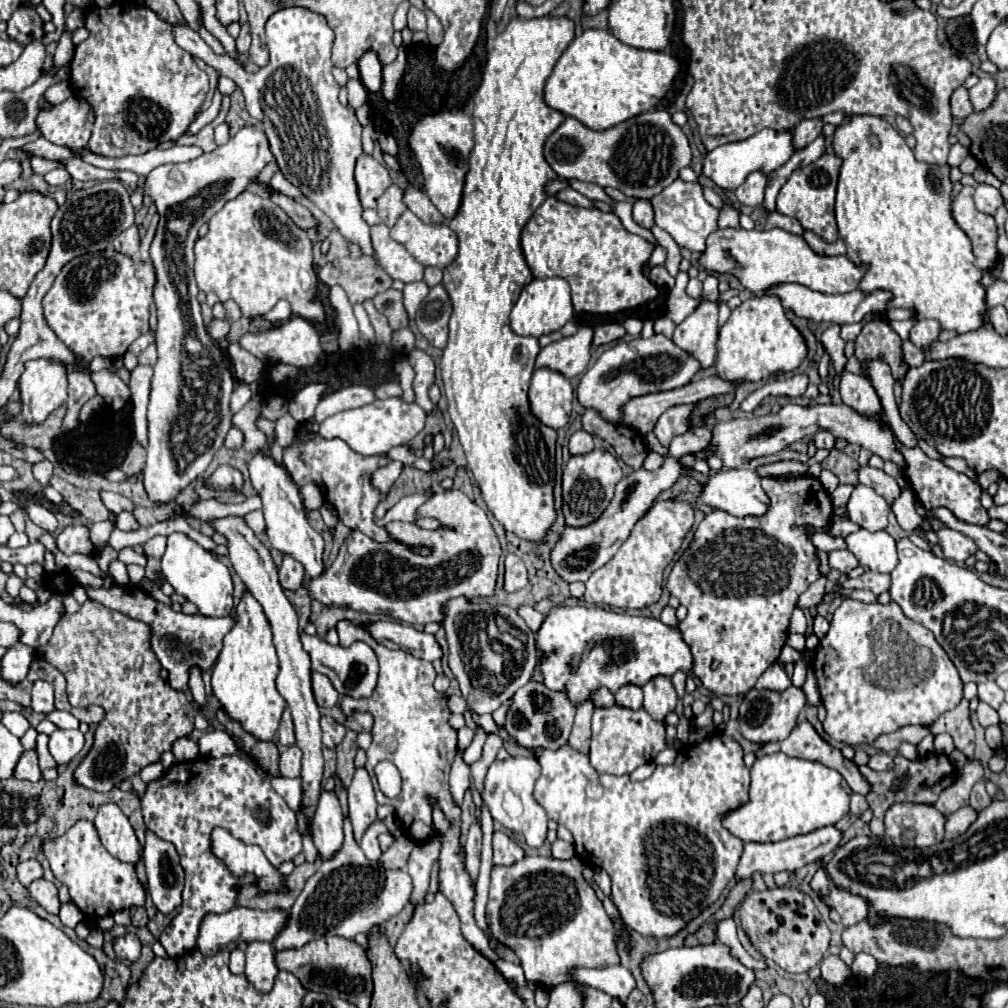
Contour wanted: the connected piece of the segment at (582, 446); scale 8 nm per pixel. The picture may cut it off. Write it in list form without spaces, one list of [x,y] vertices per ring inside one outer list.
[[[575,432],[569,438],[569,452],[571,454],[587,454],[593,450],[593,436],[587,432]]]

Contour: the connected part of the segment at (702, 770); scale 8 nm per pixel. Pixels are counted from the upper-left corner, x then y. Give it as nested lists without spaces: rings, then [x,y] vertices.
[[[725,734],[719,736],[711,736],[707,740],[703,740],[701,744],[697,746],[689,746],[689,748],[683,748],[675,760],[675,764],[669,764],[669,766],[657,766],[655,772],[643,780],[643,782],[633,782],[627,774],[625,776],[609,776],[609,774],[599,774],[591,762],[589,762],[589,756],[587,754],[581,754],[581,752],[575,752],[569,744],[565,744],[563,748],[557,748],[555,752],[547,750],[547,748],[531,748],[533,756],[539,760],[539,764],[543,766],[543,772],[541,772],[541,778],[537,780],[535,784],[535,800],[545,808],[547,816],[553,818],[557,824],[563,824],[565,828],[569,828],[569,832],[573,834],[573,844],[575,844],[575,852],[577,856],[589,864],[589,856],[591,856],[591,864],[593,866],[599,866],[605,868],[611,876],[611,882],[613,882],[613,902],[615,906],[619,908],[621,912],[621,918],[625,920],[625,924],[629,928],[633,928],[635,932],[639,934],[657,934],[657,938],[671,938],[675,936],[679,930],[683,930],[693,918],[697,918],[707,906],[711,906],[723,892],[723,888],[733,880],[733,874],[735,874],[735,868],[737,868],[737,862],[741,858],[741,852],[743,852],[743,842],[739,838],[735,838],[733,834],[729,834],[723,824],[721,824],[721,814],[727,812],[727,810],[733,810],[741,804],[747,802],[747,788],[749,788],[749,768],[743,764],[743,750],[741,746],[727,738]]]

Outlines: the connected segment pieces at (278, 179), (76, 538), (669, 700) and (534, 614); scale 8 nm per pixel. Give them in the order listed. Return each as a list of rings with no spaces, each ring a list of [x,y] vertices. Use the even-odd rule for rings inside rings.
[[[275,172],[269,184],[271,184],[277,192],[283,192],[285,196],[291,196],[291,198],[303,198],[301,190],[299,190],[297,186],[293,186],[293,184],[291,184],[291,182],[281,174],[281,172]]]
[[[67,526],[57,536],[57,548],[65,554],[75,554],[75,552],[93,554],[95,552],[93,544],[89,542],[89,530],[85,526]]]
[[[655,676],[655,680],[651,680],[651,684],[643,686],[643,694],[645,694],[643,708],[655,720],[663,720],[665,714],[675,710],[675,704],[679,700],[677,692],[673,688],[673,682],[667,676]]]
[[[519,610],[519,616],[527,622],[527,626],[533,632],[537,632],[539,630],[539,624],[543,624],[543,616],[537,610]]]

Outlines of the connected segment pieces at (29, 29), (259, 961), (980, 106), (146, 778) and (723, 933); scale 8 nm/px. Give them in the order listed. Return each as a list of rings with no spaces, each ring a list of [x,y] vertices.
[[[21,6],[19,10],[13,12],[11,20],[7,22],[7,34],[21,42],[21,44],[29,44],[33,40],[41,40],[45,30],[43,30],[43,20],[41,16],[33,10],[33,8],[25,8]]]
[[[249,942],[245,948],[245,974],[259,992],[269,992],[273,988],[273,978],[279,972],[273,954],[275,950],[267,942]]]
[[[985,76],[979,80],[979,84],[975,84],[971,90],[969,90],[969,98],[971,98],[971,104],[977,112],[985,110],[991,106],[991,102],[995,100],[997,96],[997,90],[995,90],[995,80],[991,76]]]
[[[154,763],[146,766],[140,771],[140,777],[145,783],[156,780],[166,772],[166,768],[160,763]]]
[[[733,918],[721,920],[721,922],[717,924],[717,940],[719,940],[721,944],[729,946],[731,954],[733,954],[733,956],[743,964],[743,966],[747,966],[747,968],[751,968],[751,970],[767,968],[767,964],[765,962],[753,960],[753,958],[745,952],[745,948],[741,946],[741,942],[739,942],[739,938],[737,938],[737,926],[735,926]]]

